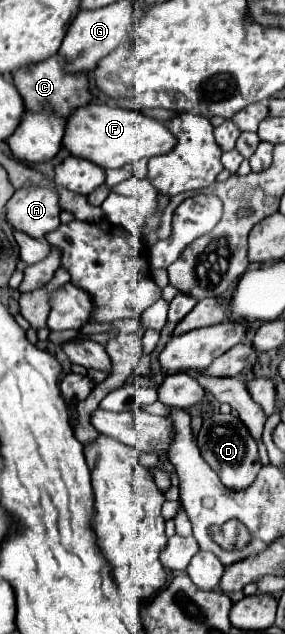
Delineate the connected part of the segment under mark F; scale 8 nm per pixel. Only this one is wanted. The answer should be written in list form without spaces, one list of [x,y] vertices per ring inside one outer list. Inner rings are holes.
[[[88,104],[78,108],[78,112],[68,118],[64,140],[64,146],[70,150],[70,154],[92,160],[106,170],[122,168],[124,164],[134,164],[142,158],[168,154],[174,150],[174,144],[178,144],[176,136],[170,134],[170,130],[162,122],[142,112],[108,104]]]

